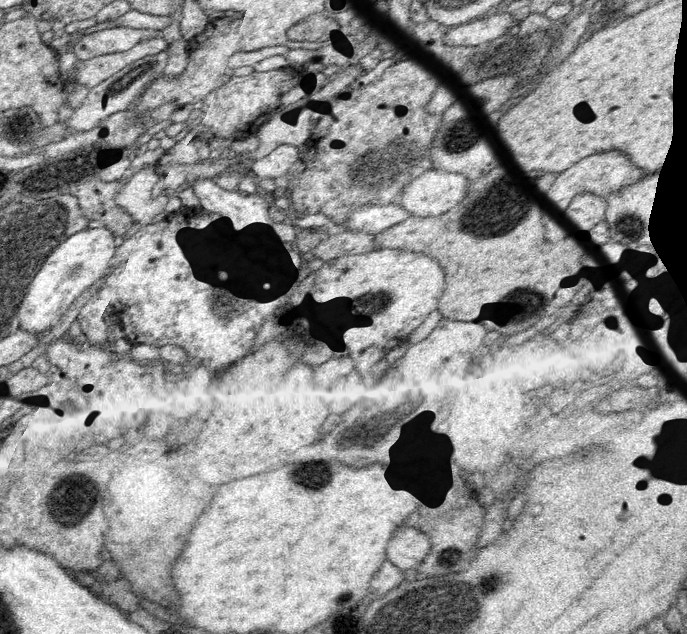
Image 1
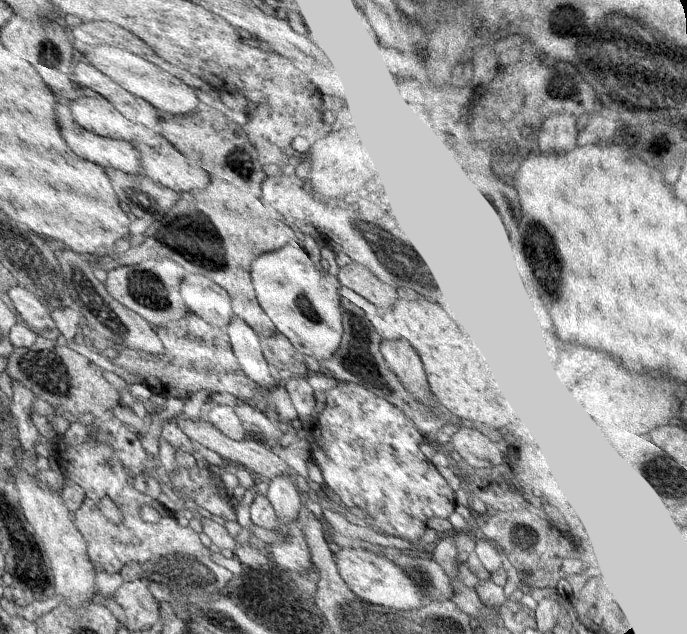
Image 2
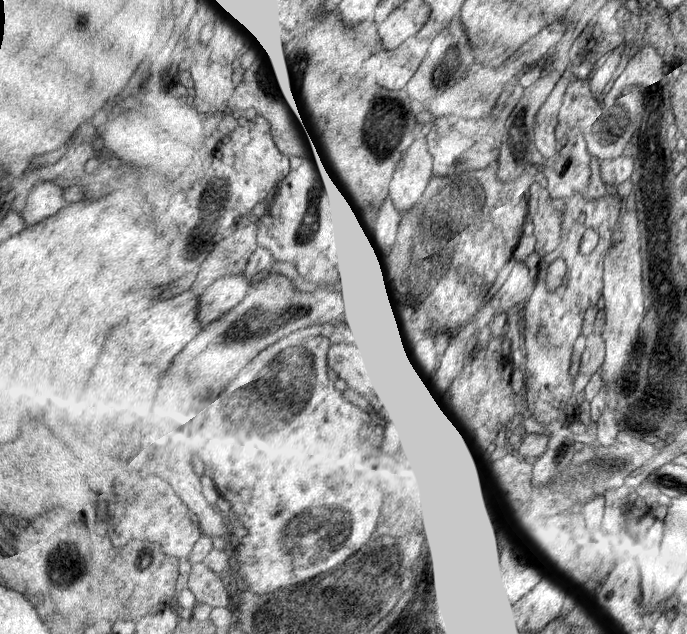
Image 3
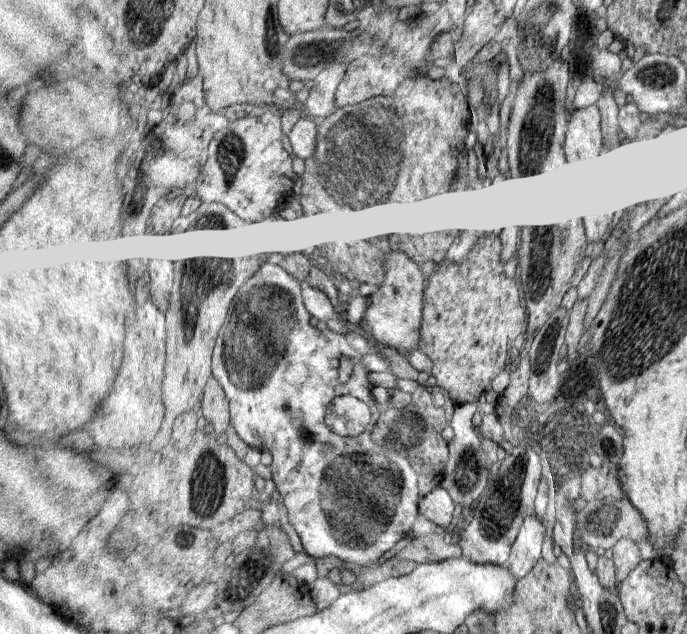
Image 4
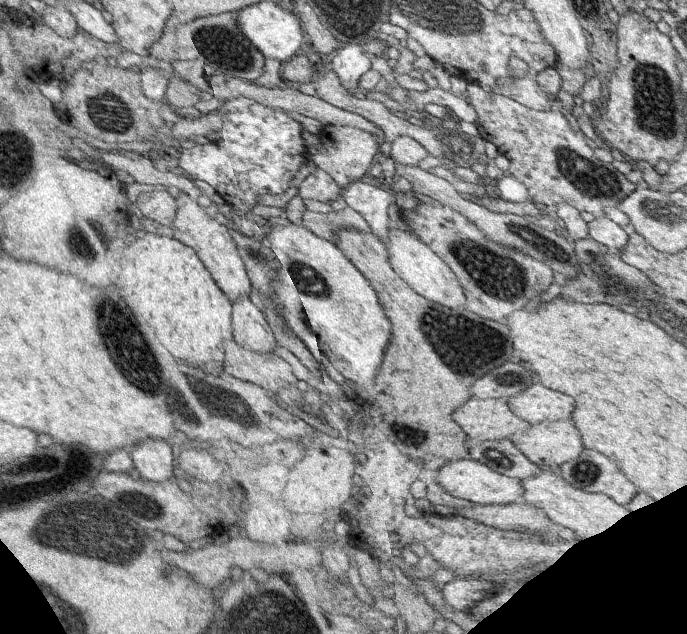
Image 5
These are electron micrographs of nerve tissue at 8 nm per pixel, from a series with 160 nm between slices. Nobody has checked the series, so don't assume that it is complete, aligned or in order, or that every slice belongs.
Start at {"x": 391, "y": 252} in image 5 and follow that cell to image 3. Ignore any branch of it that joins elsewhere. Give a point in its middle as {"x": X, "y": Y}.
{"x": 413, "y": 171}

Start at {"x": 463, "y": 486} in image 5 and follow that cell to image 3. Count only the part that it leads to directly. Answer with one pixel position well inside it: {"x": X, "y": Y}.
{"x": 358, "y": 3}

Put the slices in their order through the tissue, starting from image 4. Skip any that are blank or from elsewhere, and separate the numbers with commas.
4, 3, 1, 2, 5

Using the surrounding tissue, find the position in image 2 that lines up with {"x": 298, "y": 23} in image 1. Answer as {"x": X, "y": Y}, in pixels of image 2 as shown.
{"x": 115, "y": 473}

